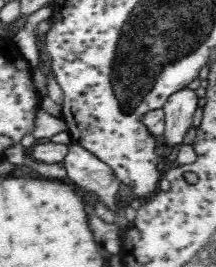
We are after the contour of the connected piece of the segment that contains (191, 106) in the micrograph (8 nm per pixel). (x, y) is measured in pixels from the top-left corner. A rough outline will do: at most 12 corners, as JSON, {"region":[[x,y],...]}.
{"region":[[183,87],[162,107],[167,146],[182,145],[199,96]]}

